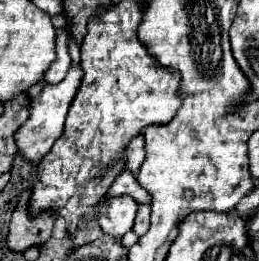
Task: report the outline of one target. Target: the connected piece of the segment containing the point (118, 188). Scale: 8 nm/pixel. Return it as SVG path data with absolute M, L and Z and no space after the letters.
M122 171L114 183L110 185L108 193L106 193L106 199L110 197L120 197L120 195L130 195L134 197L138 203L150 203L150 195L138 185L138 181L134 179L134 175L130 171Z

